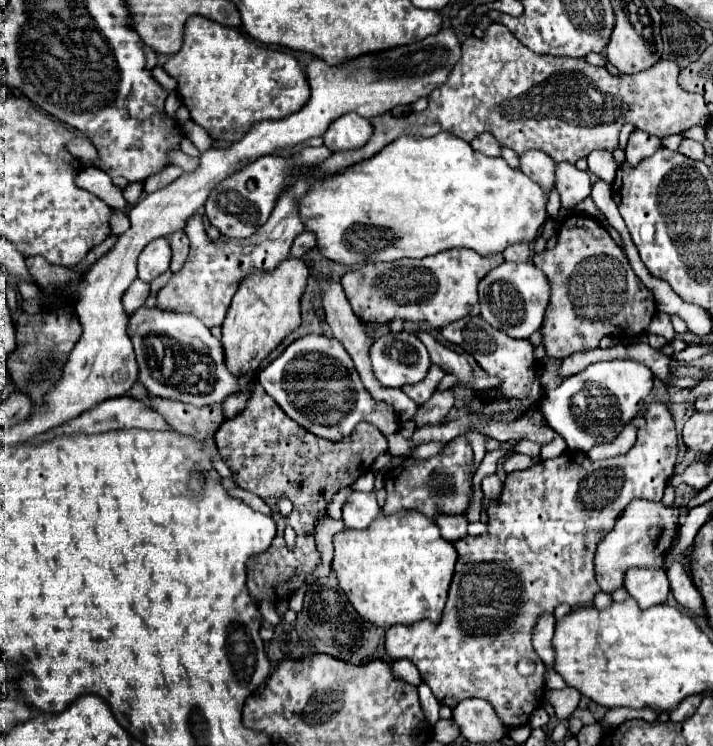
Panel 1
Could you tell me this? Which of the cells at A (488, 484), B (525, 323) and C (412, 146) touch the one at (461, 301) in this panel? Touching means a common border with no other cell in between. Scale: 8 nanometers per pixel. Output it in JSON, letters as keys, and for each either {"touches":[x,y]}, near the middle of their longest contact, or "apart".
{"A":"apart","B":{"touches":[479,283]},"C":{"touches":[429,255]}}

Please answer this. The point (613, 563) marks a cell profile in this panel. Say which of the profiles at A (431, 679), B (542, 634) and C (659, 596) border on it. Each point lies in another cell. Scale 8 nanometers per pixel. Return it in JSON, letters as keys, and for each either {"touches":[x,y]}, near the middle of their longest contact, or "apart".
{"A":{"touches":[610,530]},"B":"apart","C":{"touches":[639,567]}}

